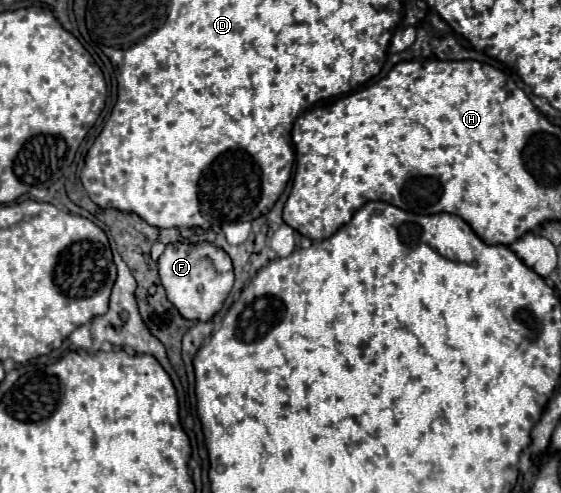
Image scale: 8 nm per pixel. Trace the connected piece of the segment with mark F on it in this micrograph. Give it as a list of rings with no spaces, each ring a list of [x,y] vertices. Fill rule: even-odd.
[[[211,242],[201,244],[169,244],[159,258],[161,284],[167,290],[167,300],[187,320],[209,322],[223,306],[233,286],[233,266],[225,250]],[[201,288],[201,292],[199,292]]]

